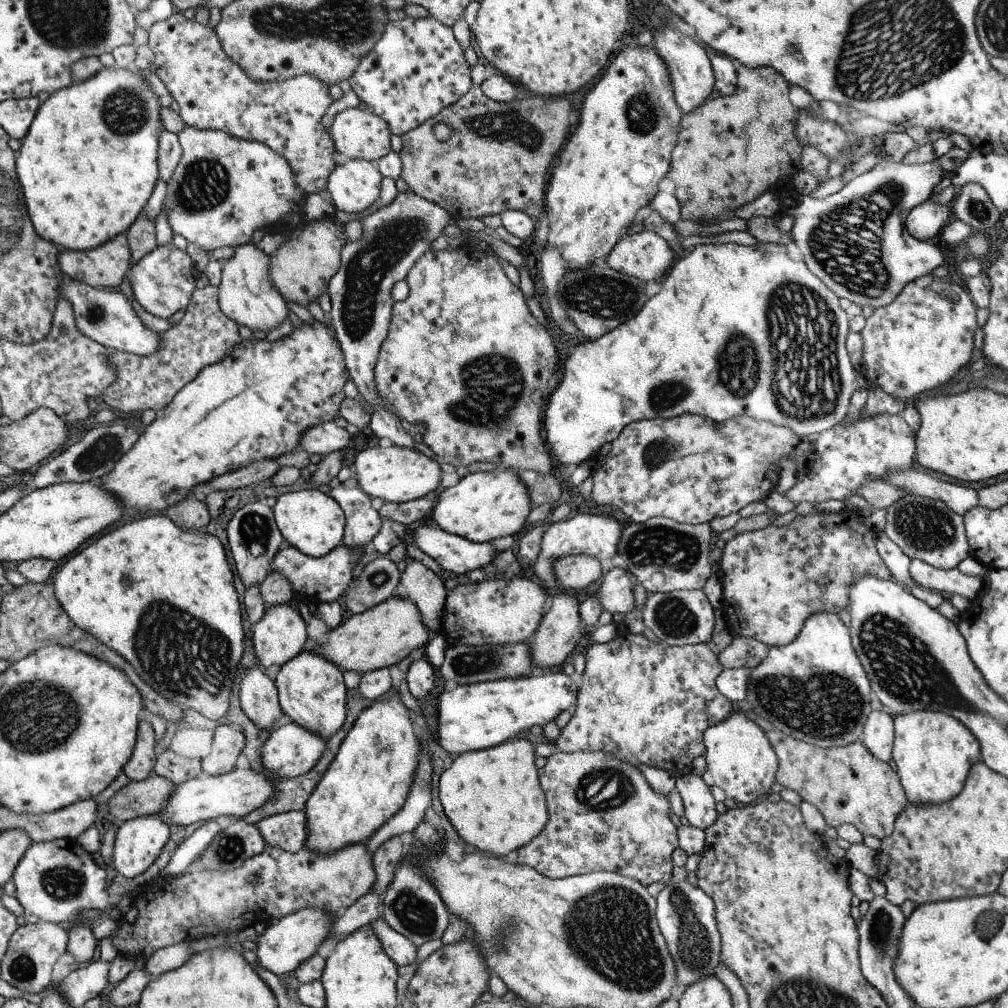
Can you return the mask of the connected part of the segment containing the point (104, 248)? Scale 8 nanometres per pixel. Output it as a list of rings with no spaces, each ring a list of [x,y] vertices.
[[[126,232],[115,236],[114,239],[109,240],[108,243],[101,244],[100,247],[92,250],[60,250],[59,258],[60,266],[63,274],[70,276],[71,279],[82,281],[94,288],[112,288],[119,286],[126,276],[126,272],[132,266],[132,250],[129,246],[129,238]]]

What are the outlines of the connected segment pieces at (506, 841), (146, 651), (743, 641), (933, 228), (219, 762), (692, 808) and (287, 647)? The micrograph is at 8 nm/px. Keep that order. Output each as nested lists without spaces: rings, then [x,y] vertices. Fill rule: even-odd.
[[[522,736],[511,737],[502,744],[486,750],[468,751],[457,755],[452,766],[440,775],[439,799],[444,814],[456,829],[458,836],[478,851],[491,856],[506,856],[512,850],[526,846],[542,832],[548,820],[547,802],[535,765],[534,745]]]
[[[155,514],[128,522],[112,532],[102,534],[100,538],[90,541],[82,546],[68,560],[56,570],[52,578],[53,588],[56,590],[57,599],[61,601],[62,608],[68,613],[70,620],[78,625],[78,628],[85,629],[92,636],[97,637],[102,644],[114,649],[114,652],[121,653],[123,657],[132,665],[136,674],[149,684],[156,692],[160,693],[167,700],[178,702],[183,710],[194,710],[200,712],[202,716],[210,720],[222,718],[228,708],[230,708],[230,692],[232,692],[232,682],[238,678],[238,664],[240,656],[244,652],[244,626],[242,626],[242,610],[238,602],[238,592],[234,588],[234,574],[228,566],[226,560],[226,550],[222,546],[219,538],[206,531],[182,530],[180,525],[170,520],[165,514]]]
[[[735,636],[724,650],[717,654],[719,663],[724,669],[756,668],[762,664],[769,647],[759,640]]]
[[[946,174],[940,184],[934,188],[930,198],[915,206],[905,218],[906,230],[920,241],[932,240],[942,233],[942,230],[953,219],[951,204],[934,204],[934,196],[950,186],[951,175]]]
[[[218,725],[212,738],[210,754],[201,760],[202,770],[210,776],[234,769],[238,755],[246,748],[246,736],[235,725]]]
[[[693,772],[676,779],[675,790],[683,800],[685,817],[692,826],[706,830],[717,818],[716,803],[702,777]]]
[[[290,602],[276,604],[276,606],[267,608],[264,616],[256,622],[252,636],[252,646],[254,646],[259,664],[264,668],[282,666],[302,652],[308,636],[306,636],[306,624],[304,624],[304,620],[300,618],[298,612],[299,610],[292,606]]]

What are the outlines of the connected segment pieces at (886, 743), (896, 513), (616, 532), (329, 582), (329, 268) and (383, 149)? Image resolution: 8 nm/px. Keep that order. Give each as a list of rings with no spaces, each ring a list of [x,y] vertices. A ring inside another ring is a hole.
[[[886,709],[873,710],[866,719],[861,741],[874,758],[889,762],[895,739],[893,715]]]
[[[906,495],[886,507],[886,536],[911,559],[922,560],[936,568],[955,568],[969,550],[964,518],[942,500]]]
[[[598,516],[598,517],[579,517],[579,518],[566,518],[560,522],[554,522],[546,528],[542,538],[542,550],[538,560],[534,562],[532,570],[534,574],[540,579],[542,585],[547,589],[558,588],[558,580],[554,576],[554,562],[562,556],[568,555],[586,555],[598,558],[603,566],[611,566],[617,564],[618,556],[618,540],[622,536],[624,524],[612,516]]]
[[[343,544],[322,558],[306,556],[292,545],[290,548],[280,549],[271,562],[271,570],[280,572],[286,576],[286,580],[292,584],[295,596],[300,600],[311,602],[334,602],[340,601],[340,596],[349,590],[352,578],[354,578],[354,567],[362,556],[362,548],[350,548]]]
[[[322,216],[320,220],[306,222],[306,230],[308,234],[302,232],[294,238],[286,239],[286,242],[275,251],[274,255],[270,255],[271,261],[271,277],[273,278],[273,284],[277,286],[282,296],[288,302],[294,302],[294,304],[300,304],[304,308],[308,309],[310,302],[317,301],[321,294],[326,294],[329,283],[332,282],[332,278],[341,268],[341,250],[347,242],[344,238],[343,226],[333,224],[333,217]]]
[[[360,108],[336,114],[331,126],[334,144],[343,158],[375,162],[391,151],[391,130],[380,116]]]

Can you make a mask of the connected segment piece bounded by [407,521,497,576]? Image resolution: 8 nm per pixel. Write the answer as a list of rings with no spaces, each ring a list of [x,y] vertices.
[[[429,521],[417,524],[409,530],[408,538],[424,554],[431,556],[448,575],[468,574],[476,568],[484,568],[497,555],[488,543],[474,543],[467,538],[444,532]]]

